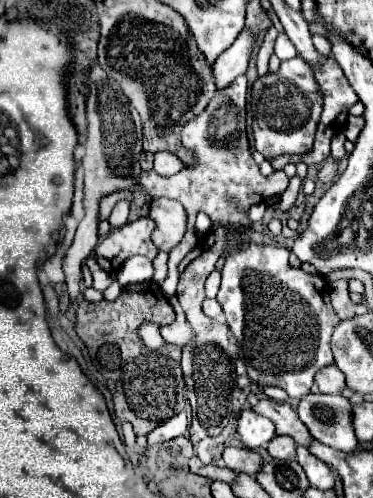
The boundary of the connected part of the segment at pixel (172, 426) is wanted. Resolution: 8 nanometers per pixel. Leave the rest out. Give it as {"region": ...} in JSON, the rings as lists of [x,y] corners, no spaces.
{"region":[[[179,413],[175,417],[171,417],[167,423],[159,425],[153,433],[147,435],[147,441],[149,445],[157,445],[161,441],[169,441],[173,437],[181,437],[181,435],[187,435],[187,427],[189,427],[189,419],[185,413]]]}

